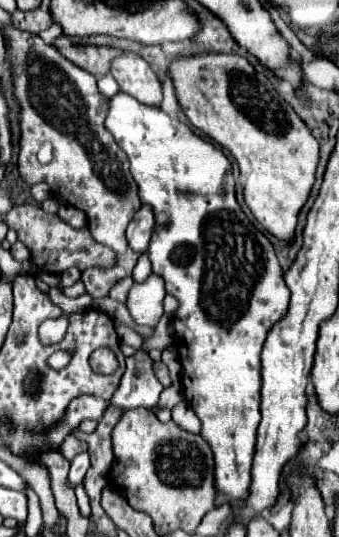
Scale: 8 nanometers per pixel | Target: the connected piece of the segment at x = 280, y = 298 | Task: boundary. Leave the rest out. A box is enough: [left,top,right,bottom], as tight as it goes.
[105,93,289,503]

